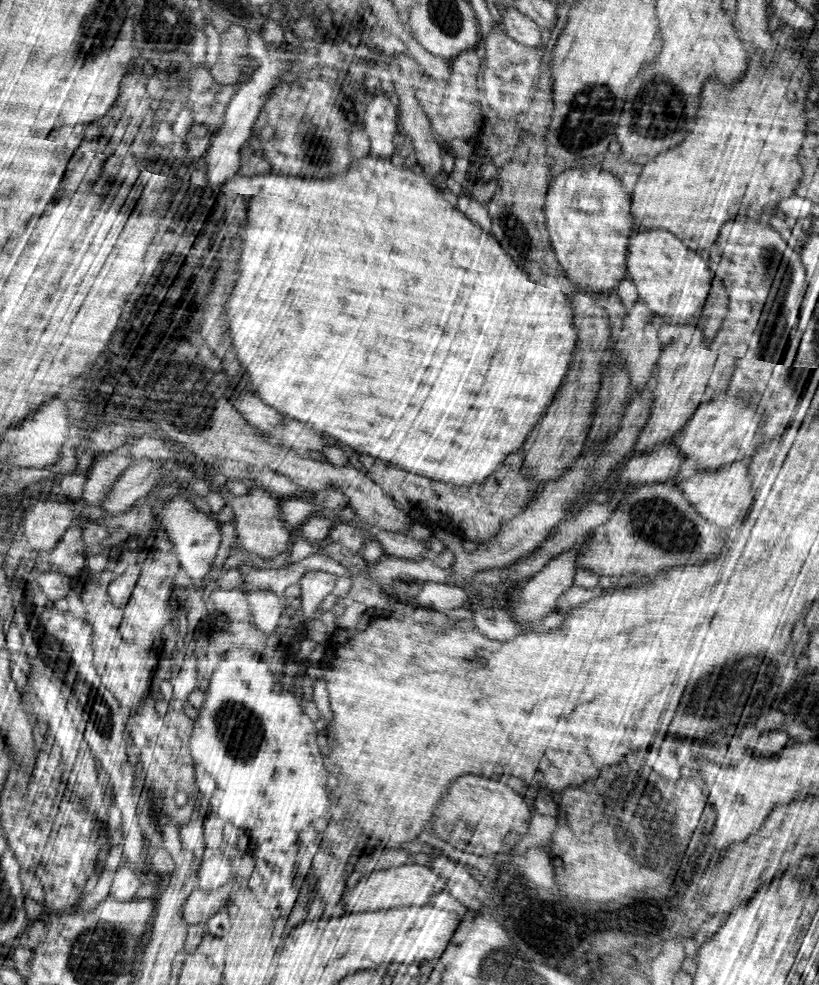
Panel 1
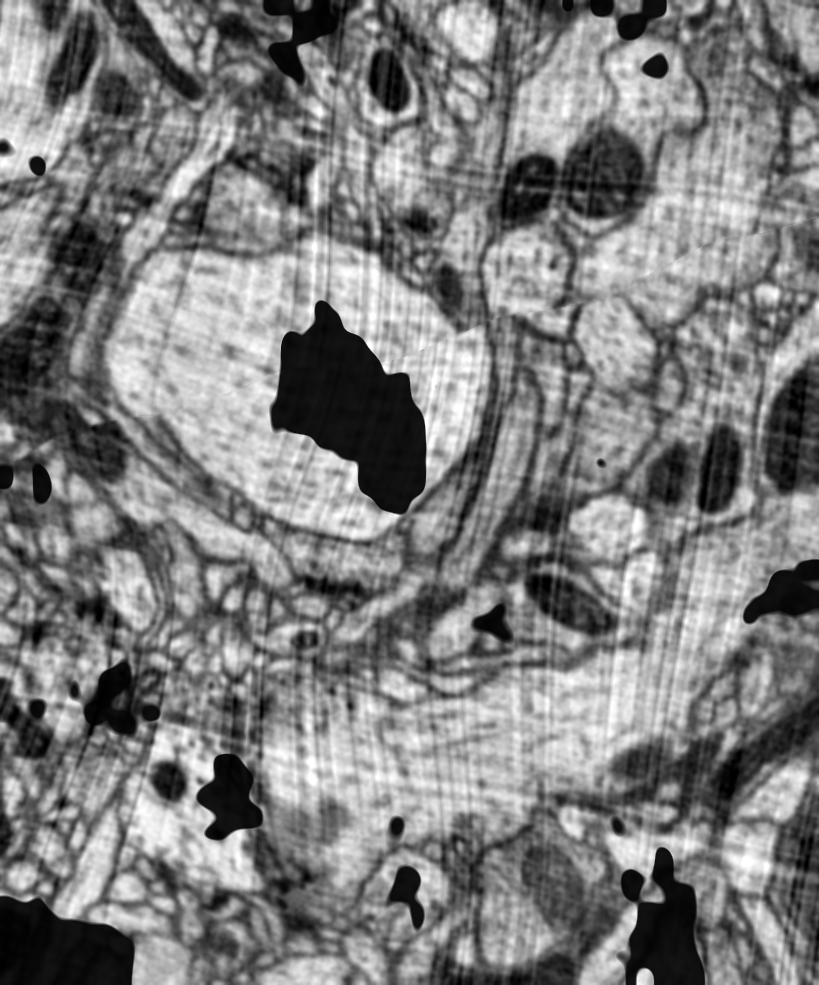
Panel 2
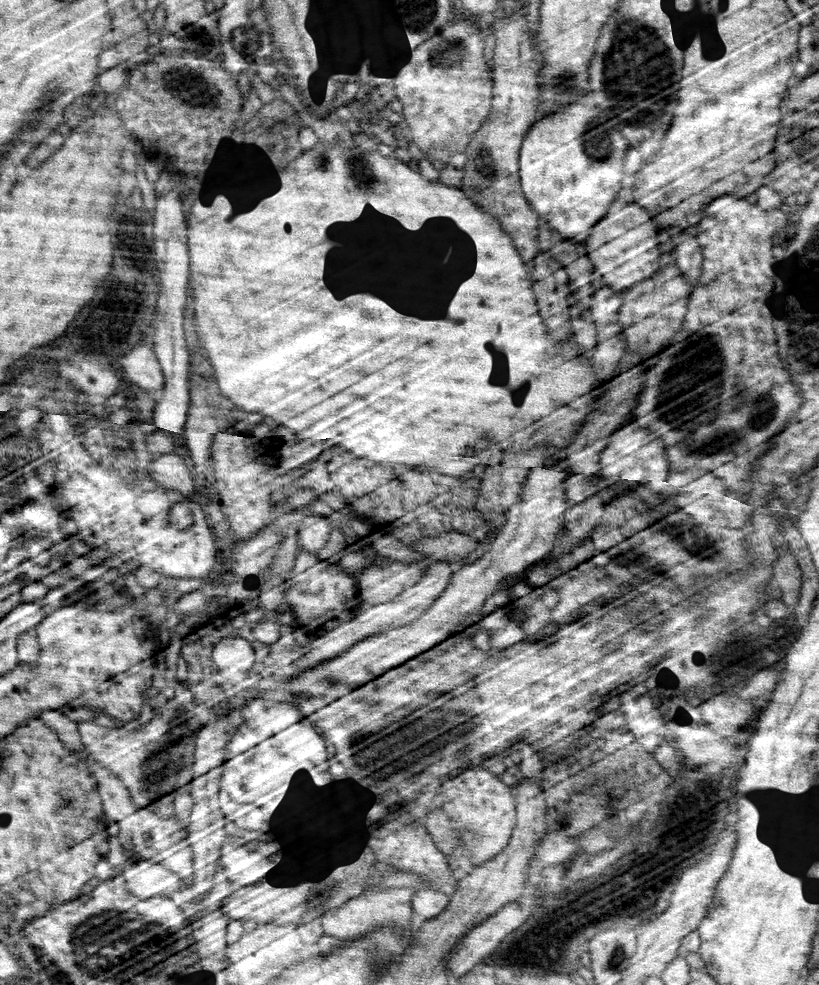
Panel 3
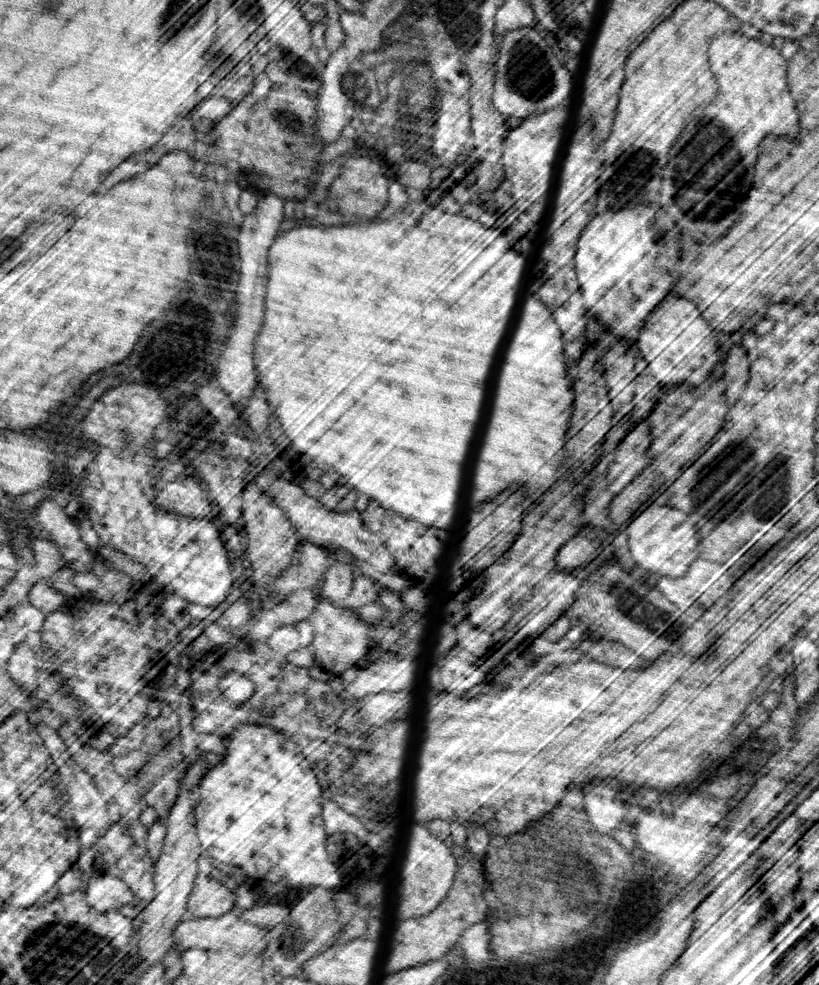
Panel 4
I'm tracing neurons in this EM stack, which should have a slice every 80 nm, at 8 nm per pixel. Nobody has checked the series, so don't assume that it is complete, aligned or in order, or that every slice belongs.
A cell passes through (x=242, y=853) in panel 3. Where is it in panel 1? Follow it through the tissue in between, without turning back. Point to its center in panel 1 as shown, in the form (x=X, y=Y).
(x=217, y=871)

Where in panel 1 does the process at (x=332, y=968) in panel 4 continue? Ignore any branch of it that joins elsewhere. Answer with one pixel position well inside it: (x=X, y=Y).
(x=409, y=886)

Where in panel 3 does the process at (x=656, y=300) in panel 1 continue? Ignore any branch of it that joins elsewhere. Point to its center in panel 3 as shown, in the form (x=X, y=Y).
(x=625, y=248)

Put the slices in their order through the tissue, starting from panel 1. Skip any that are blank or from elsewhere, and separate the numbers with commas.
1, 2, 4, 3

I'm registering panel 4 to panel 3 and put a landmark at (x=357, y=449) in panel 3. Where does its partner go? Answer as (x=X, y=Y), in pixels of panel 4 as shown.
(x=394, y=501)

